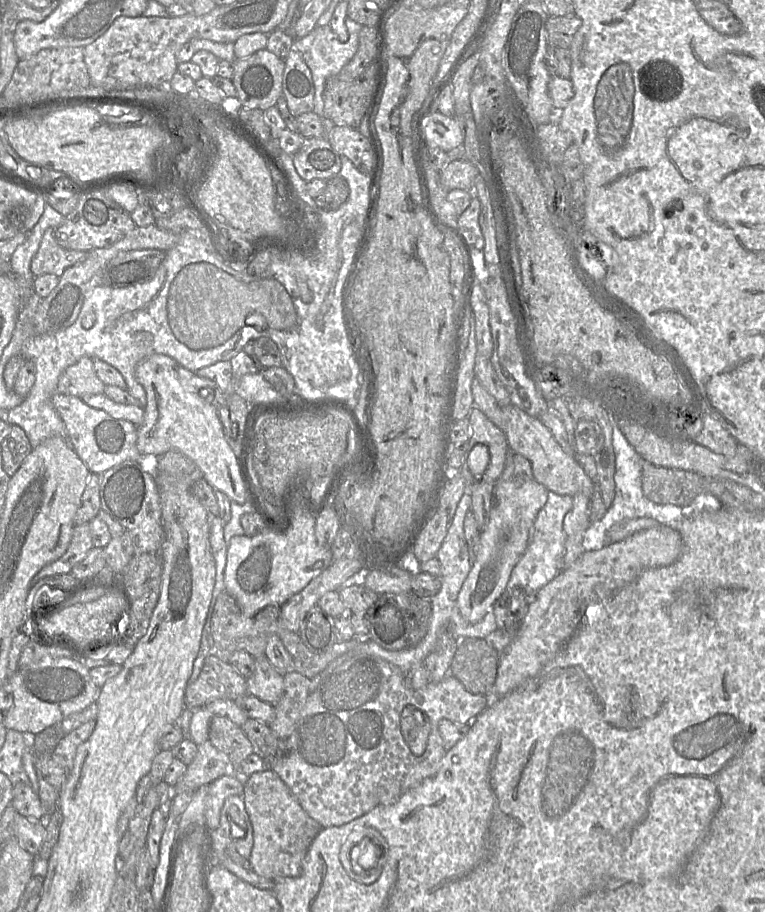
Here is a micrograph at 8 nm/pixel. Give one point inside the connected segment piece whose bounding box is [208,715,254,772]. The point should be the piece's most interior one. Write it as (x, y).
(227, 737)

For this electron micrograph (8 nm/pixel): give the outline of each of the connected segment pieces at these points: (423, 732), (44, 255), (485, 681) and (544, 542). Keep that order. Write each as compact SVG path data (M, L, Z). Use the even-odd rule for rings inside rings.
M405 708L401 717L401 732L411 752L420 756L426 749L430 733L428 716L419 710Z
M48 228L43 234L39 249L31 261L33 275L54 274L60 277L64 271L82 262L87 252L61 247L54 237L55 228Z
M466 638L458 644L450 672L468 692L485 696L495 685L500 656L486 639Z
M548 491L547 502L535 518L530 541L513 568L506 589L519 587L525 591L528 597L534 597L542 587L552 581L562 570L565 554L563 521L572 505L573 497Z

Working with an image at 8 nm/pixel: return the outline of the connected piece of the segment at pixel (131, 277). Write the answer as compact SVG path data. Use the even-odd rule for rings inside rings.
M137 249L118 253L102 268L102 285L124 288L150 281L162 264L165 251Z

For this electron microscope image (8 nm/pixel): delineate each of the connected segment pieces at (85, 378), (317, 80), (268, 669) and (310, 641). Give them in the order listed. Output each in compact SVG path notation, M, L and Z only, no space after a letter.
M82 357L61 374L57 392L81 398L85 395L104 394L105 386L94 370L93 359Z
M348 16L345 20L345 25L348 32L348 39L346 42L341 42L338 39L338 36L333 32L329 24L324 26L315 26L315 28L306 36L302 38L295 38L295 40L293 40L292 49L298 50L302 54L303 59L308 65L312 74L312 80L314 84L313 112L322 118L325 129L325 138L326 134L328 134L334 126L332 121L325 118L323 115L323 92L326 80L331 76L338 75L342 67L353 58L358 49L359 32L362 28L362 25L355 22Z
M265 655L255 657L254 672L246 681L248 694L273 706L283 695L284 676L273 668Z
M318 605L307 612L297 633L313 653L324 653L336 643L334 618Z

